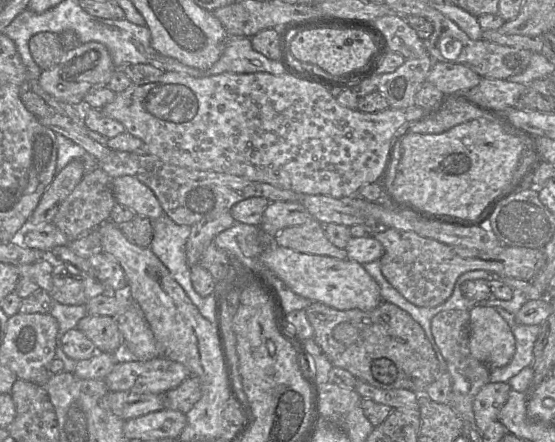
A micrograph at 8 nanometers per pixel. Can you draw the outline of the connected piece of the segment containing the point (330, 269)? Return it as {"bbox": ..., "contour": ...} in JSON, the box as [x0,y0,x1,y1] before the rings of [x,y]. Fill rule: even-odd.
{"bbox":[260,240,383,311],"contour":[[[270,240],[260,255],[260,261],[296,294],[337,310],[356,308],[370,311],[383,301],[376,281],[362,264],[350,259],[301,253]]]}

